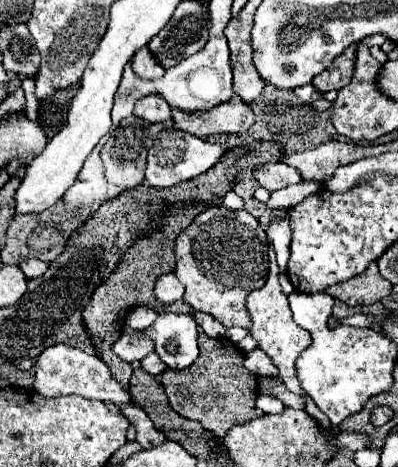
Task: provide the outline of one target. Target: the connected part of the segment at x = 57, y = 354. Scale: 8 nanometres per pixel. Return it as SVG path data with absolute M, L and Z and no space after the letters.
M55 344L43 350L39 360L35 362L37 374L33 382L33 390L45 398L57 398L57 396L67 396L67 394L77 394L89 400L99 400L99 402L109 402L113 406L123 406L123 404L133 404L133 396L121 388L121 384L109 374L109 368L101 358L95 354L87 354L79 348L65 346L65 344Z

